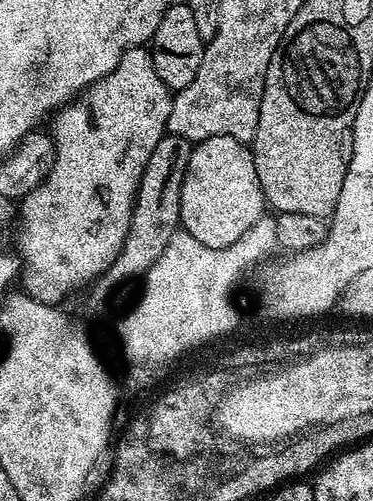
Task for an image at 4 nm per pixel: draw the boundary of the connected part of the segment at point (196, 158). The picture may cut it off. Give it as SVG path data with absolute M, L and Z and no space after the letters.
M210 136L195 143L182 180L180 226L206 248L226 248L266 214L264 193L254 172L252 151L234 136Z

